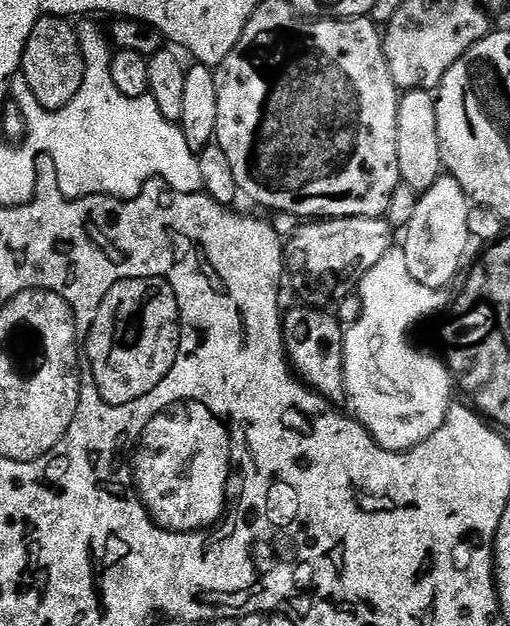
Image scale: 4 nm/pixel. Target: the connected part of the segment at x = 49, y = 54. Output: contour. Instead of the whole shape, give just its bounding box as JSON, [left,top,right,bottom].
[19,17,85,111]

